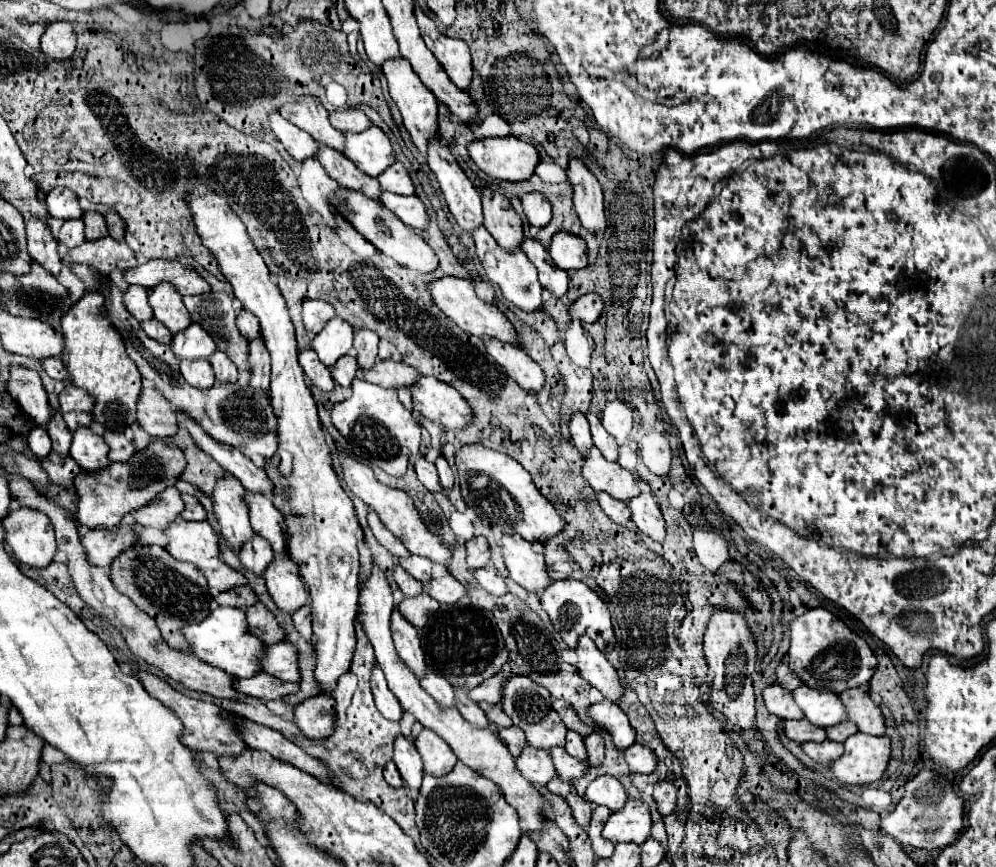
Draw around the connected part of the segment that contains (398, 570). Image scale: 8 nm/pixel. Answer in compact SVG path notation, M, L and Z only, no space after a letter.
M402 566L394 568L394 580L398 582L398 586L404 592L404 596L418 596L422 592L422 582L412 578Z

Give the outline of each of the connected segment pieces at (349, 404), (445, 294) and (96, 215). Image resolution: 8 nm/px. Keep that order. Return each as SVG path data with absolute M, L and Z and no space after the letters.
M354 378L352 396L332 408L332 424L346 438L352 454L358 460L364 460L370 466L378 466L386 474L404 476L410 456L418 454L420 424L400 404L396 390L386 390L366 380Z
M440 278L436 282L432 282L430 286L430 292L432 292L432 298L436 302L436 306L448 316L452 318L464 332L468 334L474 334L478 338L496 338L500 342L508 342L508 344L520 344L518 342L518 334L516 334L516 328L512 326L512 322L508 322L508 318L504 316L504 312L496 306L496 304L490 304L490 302L484 302L476 296L474 292L474 286L470 280L460 280L460 278Z
M86 210L82 216L84 224L86 224L86 240L98 240L108 236L108 228L104 222L104 216L96 210Z

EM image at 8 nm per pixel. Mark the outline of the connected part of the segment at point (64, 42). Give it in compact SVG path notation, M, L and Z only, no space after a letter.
M52 22L42 34L42 50L52 58L64 60L76 48L76 34L68 22Z

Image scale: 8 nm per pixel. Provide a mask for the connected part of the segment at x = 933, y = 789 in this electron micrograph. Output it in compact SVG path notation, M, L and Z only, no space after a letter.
M920 770L918 776L906 784L904 798L896 804L896 810L884 816L882 828L904 846L924 850L946 848L964 828L964 798L956 796L952 782L942 772Z

